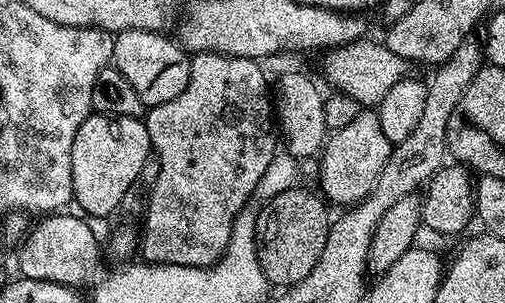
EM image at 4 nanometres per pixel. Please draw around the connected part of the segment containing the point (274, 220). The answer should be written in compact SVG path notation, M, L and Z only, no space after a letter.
M296 188L281 192L266 202L257 216L255 243L258 263L265 272L268 285L272 287L294 286L307 278L325 248L333 218L327 215L328 203L312 190Z

